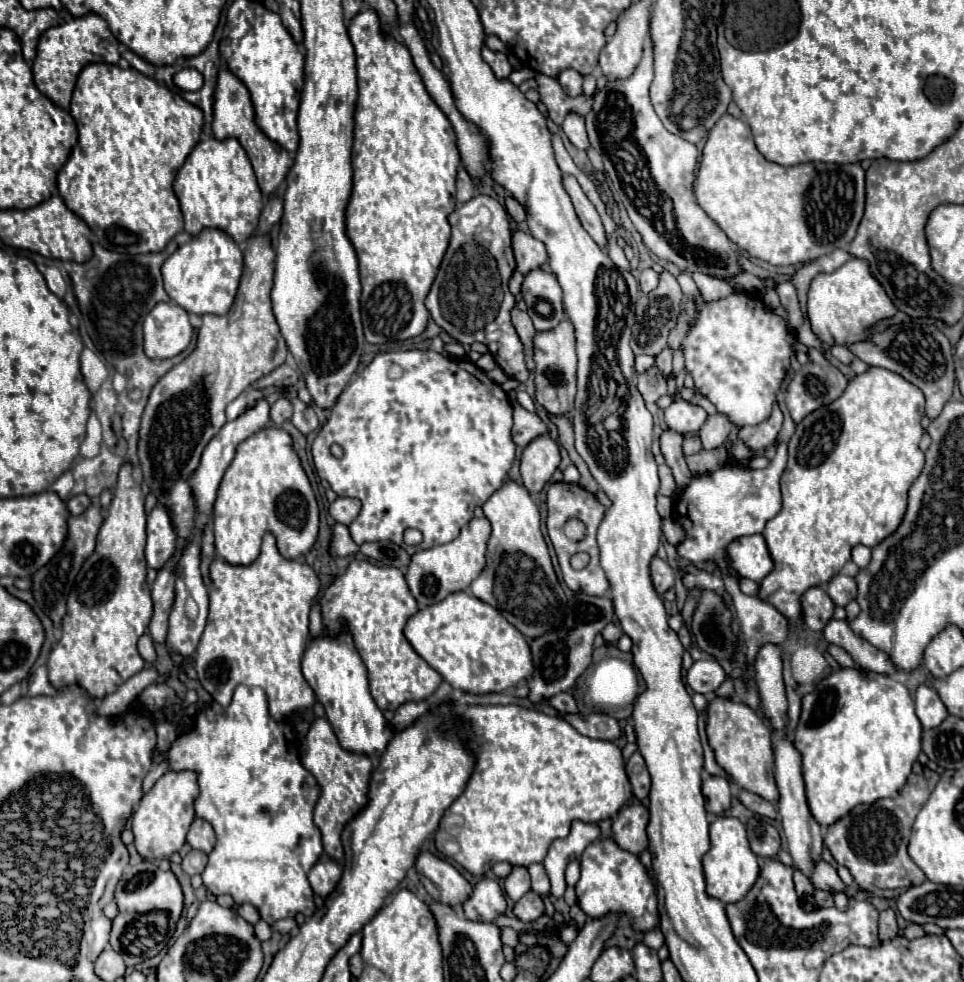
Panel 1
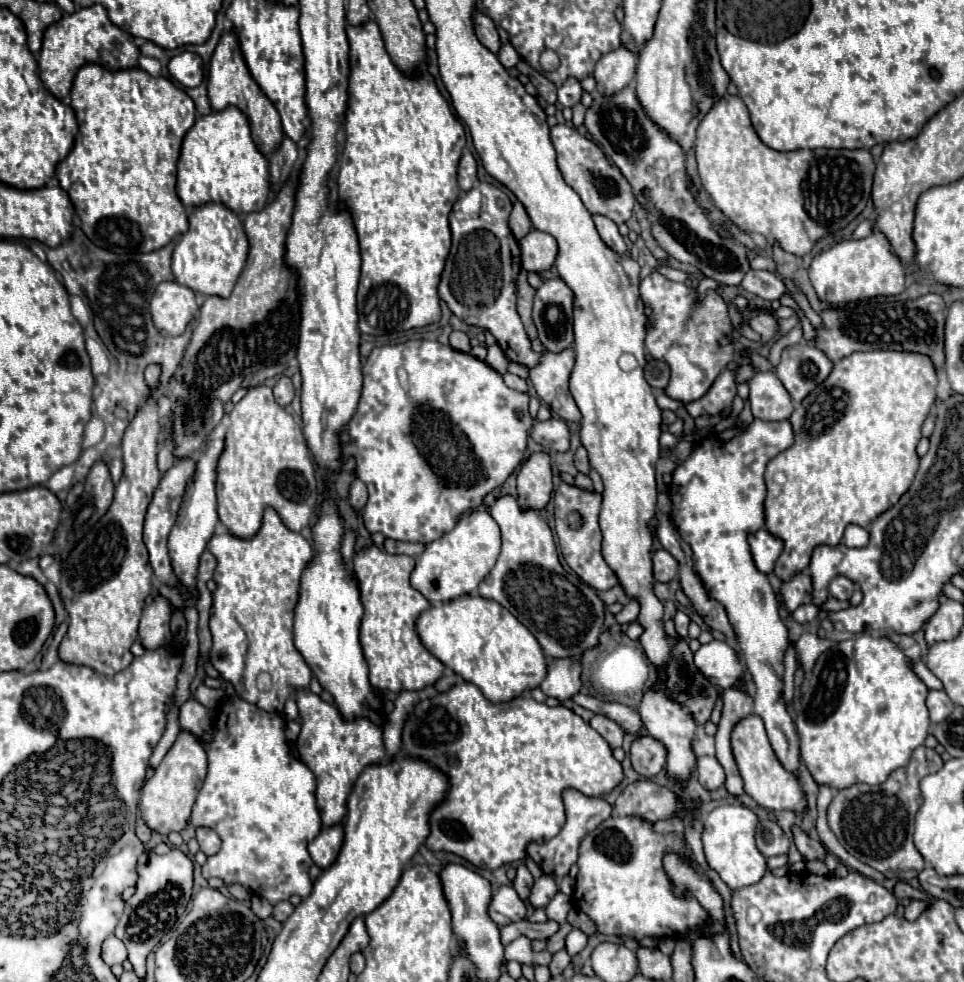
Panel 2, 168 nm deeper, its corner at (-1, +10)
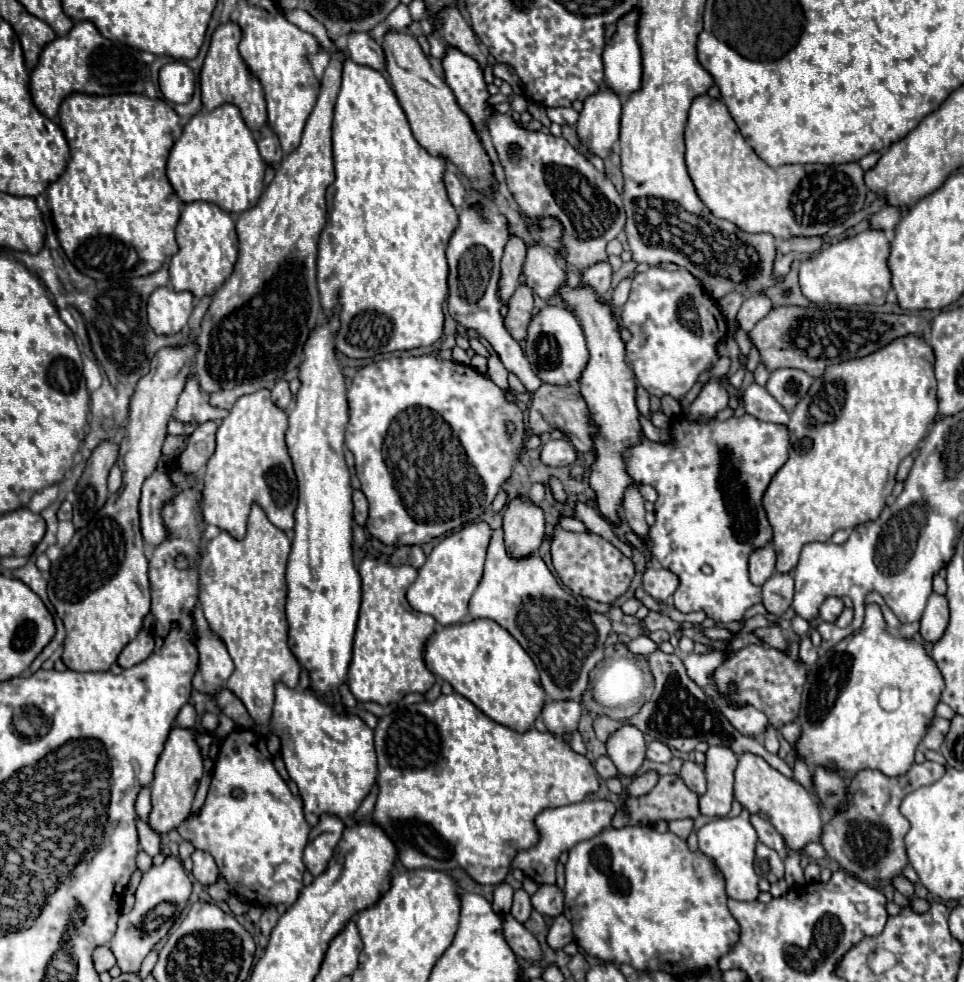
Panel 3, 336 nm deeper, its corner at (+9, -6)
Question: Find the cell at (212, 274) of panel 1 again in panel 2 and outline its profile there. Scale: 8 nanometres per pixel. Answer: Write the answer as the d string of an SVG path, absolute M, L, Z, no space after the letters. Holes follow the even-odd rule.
M206 202L192 208L190 228L182 234L172 252L172 272L178 284L186 284L206 296L230 296L248 258L248 238L236 212L218 202Z

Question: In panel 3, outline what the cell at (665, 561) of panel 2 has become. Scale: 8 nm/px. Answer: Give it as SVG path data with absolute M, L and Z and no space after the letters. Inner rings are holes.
M648 568L644 572L644 578L642 578L642 586L644 590L654 598L654 600L668 600L674 590L678 588L678 578L666 570L666 568Z

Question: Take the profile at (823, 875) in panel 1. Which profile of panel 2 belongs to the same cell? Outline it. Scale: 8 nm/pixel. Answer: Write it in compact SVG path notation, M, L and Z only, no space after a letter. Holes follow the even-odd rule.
M792 826L792 834L794 834L796 848L800 850L800 854L802 854L806 860L814 860L814 858L824 860L826 850L824 850L824 846L822 846L820 842L808 838L808 834L806 834L802 828L798 828L798 826Z

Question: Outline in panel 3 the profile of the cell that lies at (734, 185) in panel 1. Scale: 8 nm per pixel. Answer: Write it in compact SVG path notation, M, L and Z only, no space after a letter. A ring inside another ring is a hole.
M708 94L698 96L690 108L686 166L700 200L716 218L724 218L748 234L772 234L776 240L824 236L828 230L842 226L854 210L862 210L866 198L864 170L858 162L840 166L786 164L770 168L746 144L726 104Z

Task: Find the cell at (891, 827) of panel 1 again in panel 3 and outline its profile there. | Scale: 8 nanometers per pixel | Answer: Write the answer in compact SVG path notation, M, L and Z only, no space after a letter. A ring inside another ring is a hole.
M936 762L912 764L912 768L896 778L886 778L878 770L862 770L848 780L848 804L824 824L820 834L820 844L826 854L840 864L846 872L864 880L870 886L882 886L896 876L908 864L904 836L910 828L908 820L900 814L900 804L906 794L918 790L920 786L934 784L944 774L944 766Z

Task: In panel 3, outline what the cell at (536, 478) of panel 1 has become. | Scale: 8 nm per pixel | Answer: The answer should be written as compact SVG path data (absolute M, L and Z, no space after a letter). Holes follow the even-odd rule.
M516 496L504 510L504 540L512 558L530 556L544 538L544 512L528 498Z

